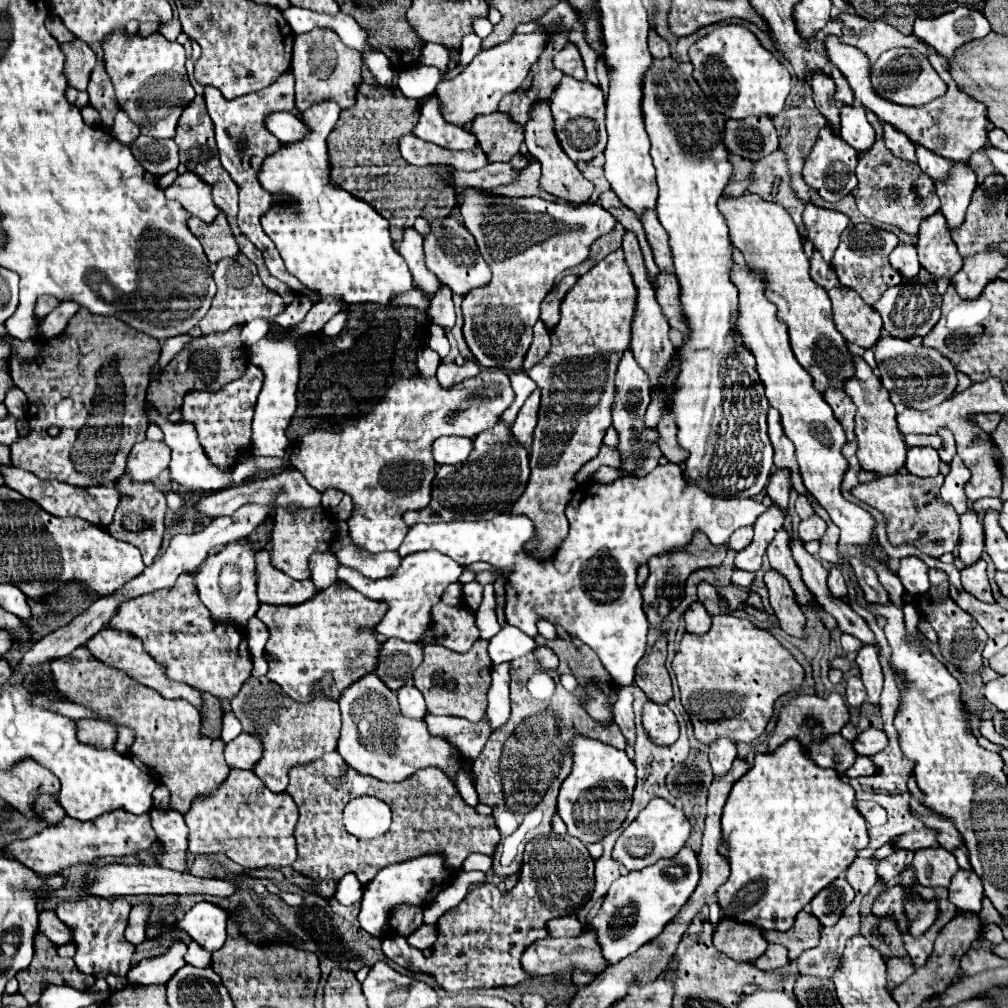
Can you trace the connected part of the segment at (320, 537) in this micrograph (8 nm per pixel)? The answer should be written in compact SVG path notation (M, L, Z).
M276 508L276 512L274 512L274 528L272 528L272 536L270 536L272 564L278 570L282 570L288 576L292 576L294 580L306 580L306 578L310 578L308 560L314 554L314 550L316 552L324 552L324 550L330 550L332 544L334 544L336 536L330 530L330 520L334 522L334 514L330 516L330 512L328 512L328 524L326 524L326 512L324 512L324 508L294 510L294 514L290 510Z

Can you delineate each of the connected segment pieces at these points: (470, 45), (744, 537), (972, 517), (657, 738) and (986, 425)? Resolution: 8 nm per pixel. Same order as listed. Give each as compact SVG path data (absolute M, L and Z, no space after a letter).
M466 34L466 36L462 38L462 46L460 46L460 62L458 62L458 66L456 66L450 74L446 74L446 76L448 76L448 78L454 78L458 72L462 72L464 66L480 52L480 46L482 46L482 40L480 40L476 34Z
M748 526L748 528L740 528L740 530L736 530L732 536L730 536L730 540L728 540L728 548L730 550L734 550L734 552L740 552L740 550L744 550L750 542L752 542L752 528Z
M968 510L960 516L960 546L958 546L958 560L964 566L974 566L976 560L980 560L980 554L984 550L984 528L982 518Z
M646 702L642 710L642 724L654 744L668 746L678 738L678 722L674 712L666 704Z
M976 414L972 420L985 432L992 434L998 426L998 422L1002 420L1000 414Z

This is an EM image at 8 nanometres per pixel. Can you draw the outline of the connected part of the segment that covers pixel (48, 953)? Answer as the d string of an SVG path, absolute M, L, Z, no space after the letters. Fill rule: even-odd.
M36 934L34 946L34 962L24 972L24 984L34 988L20 988L20 994L24 994L30 1004L36 1004L40 1000L40 990L44 990L44 984L36 982L32 976L47 976L48 984L67 985L76 990L86 990L94 986L96 978L93 975L82 974L72 958L60 958L56 954L56 944L50 942L44 934Z

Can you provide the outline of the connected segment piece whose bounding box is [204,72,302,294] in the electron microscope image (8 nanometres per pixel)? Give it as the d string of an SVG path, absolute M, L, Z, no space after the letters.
M284 72L272 86L268 86L268 88L260 90L260 92L254 92L254 94L240 96L236 100L224 100L222 94L216 88L208 86L208 88L204 88L204 98L206 98L210 118L212 118L214 126L216 126L216 142L218 142L222 166L232 176L232 180L236 182L236 186L240 190L240 196L242 196L240 198L240 212L238 212L238 226L240 226L242 234L248 236L252 240L252 244L262 250L264 262L268 266L268 272L274 278L278 278L284 284L288 284L294 292L302 294L300 282L288 274L288 270L286 270L286 266L284 266L274 242L262 230L260 218L262 218L262 214L266 214L270 210L274 196L264 192L260 182L256 180L256 174L260 170L260 162L264 162L264 158L268 154L272 154L272 152L276 152L280 148L278 138L272 136L264 128L264 118L270 112L276 112L276 110L278 112L294 110L294 76L292 76L292 72Z

